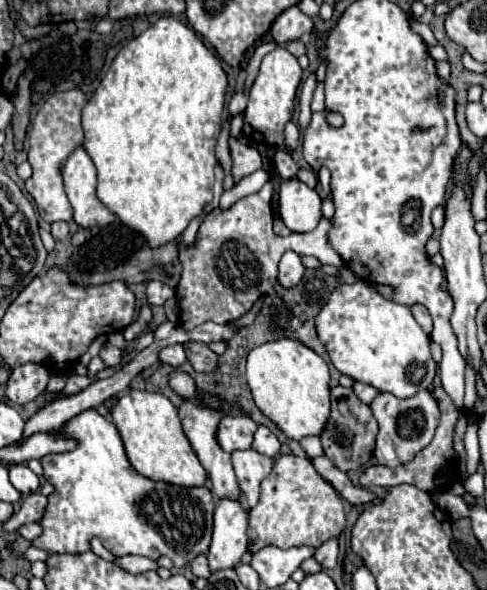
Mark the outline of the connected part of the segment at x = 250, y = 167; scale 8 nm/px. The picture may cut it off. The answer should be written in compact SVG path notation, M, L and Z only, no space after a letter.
M230 137L228 145L230 145L230 155L232 155L232 177L234 177L236 183L242 177L246 177L246 175L254 173L256 169L260 169L260 153L256 151L256 147L242 145L234 137Z

